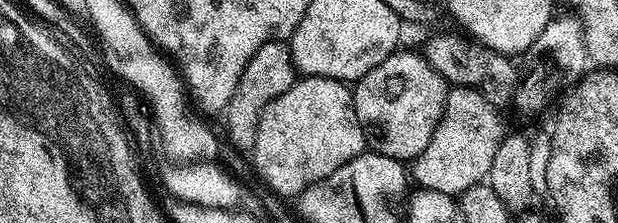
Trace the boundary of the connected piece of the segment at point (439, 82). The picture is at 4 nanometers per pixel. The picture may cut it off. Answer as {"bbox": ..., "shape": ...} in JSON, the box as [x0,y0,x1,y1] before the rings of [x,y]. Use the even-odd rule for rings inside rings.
{"bbox":[352,52,450,164],"shape":[[[397,52],[391,54],[378,68],[370,68],[366,76],[357,78],[352,90],[354,100],[354,112],[358,112],[358,124],[364,129],[364,141],[375,153],[382,156],[390,156],[394,160],[408,164],[417,158],[430,144],[430,138],[434,136],[434,130],[444,115],[444,105],[448,100],[450,84],[445,80],[423,56],[423,53],[403,54]]]}

